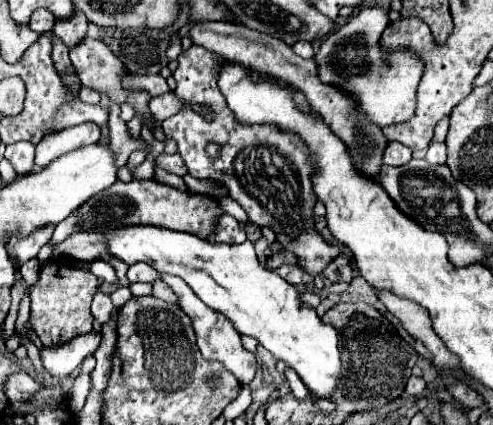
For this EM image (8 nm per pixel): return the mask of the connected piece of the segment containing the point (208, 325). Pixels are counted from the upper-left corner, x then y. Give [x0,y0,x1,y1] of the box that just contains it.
[162,275,256,383]

